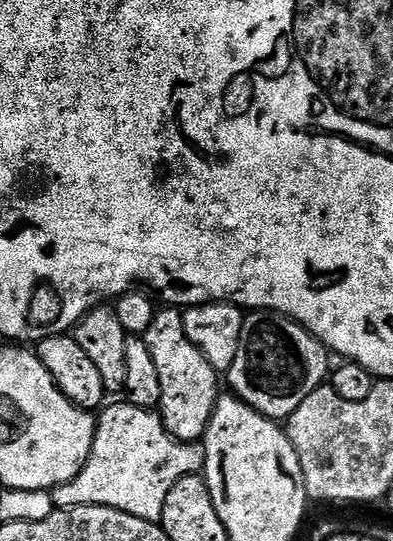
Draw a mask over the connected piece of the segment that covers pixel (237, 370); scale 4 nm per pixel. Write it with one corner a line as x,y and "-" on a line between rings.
269,310
251,312
244,317
241,344
237,344
237,356
230,370
226,371
225,378
226,381
227,378
231,381
230,389
242,402
269,419
286,420
293,412
297,412
297,404
301,404
301,400
305,400
305,396
309,396
312,390
324,381
324,359
320,357
324,350
325,347
316,338
312,338
304,326
297,324
287,315
273,314

